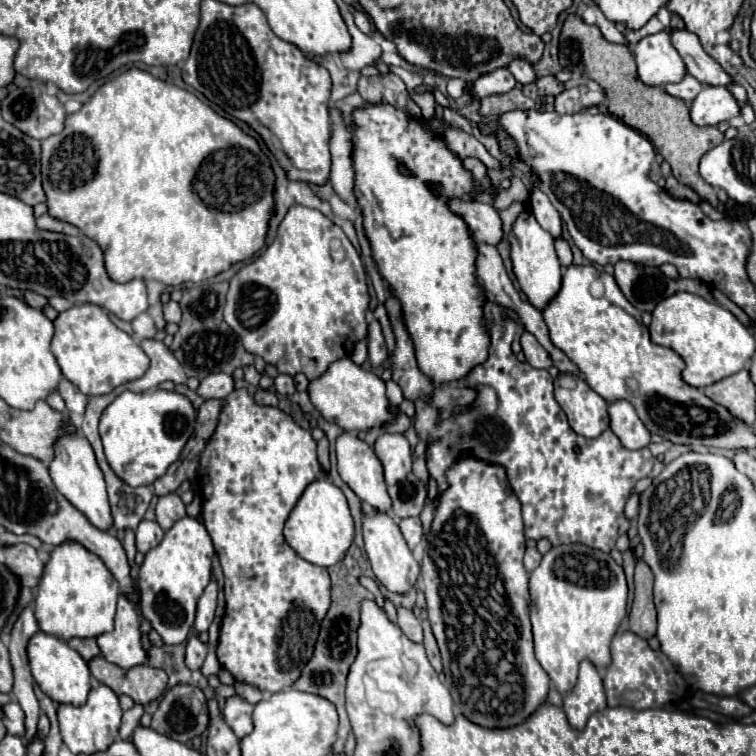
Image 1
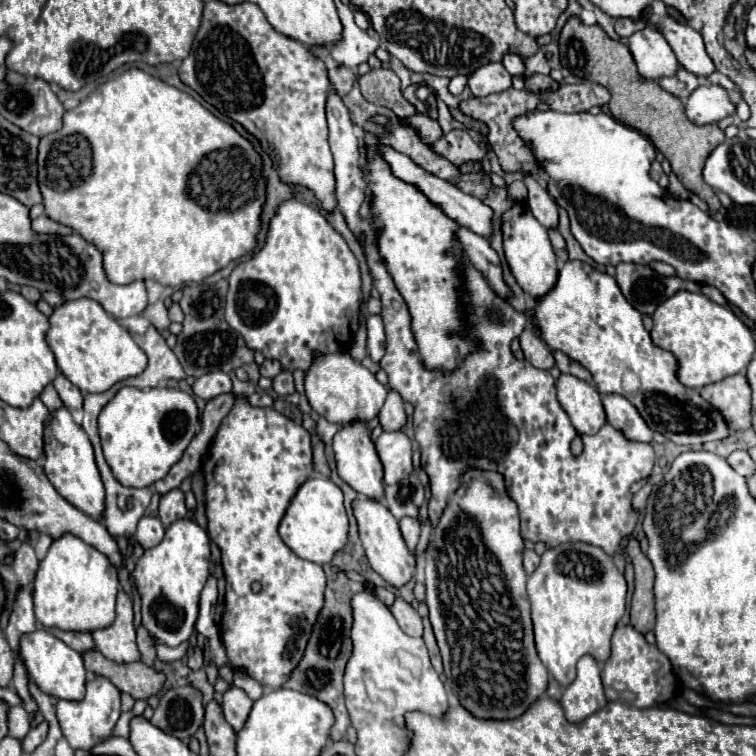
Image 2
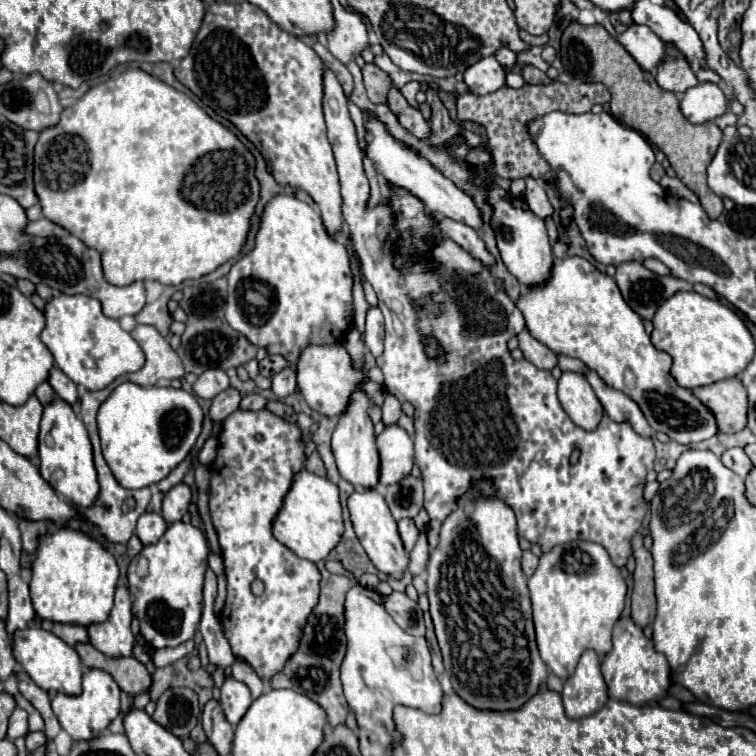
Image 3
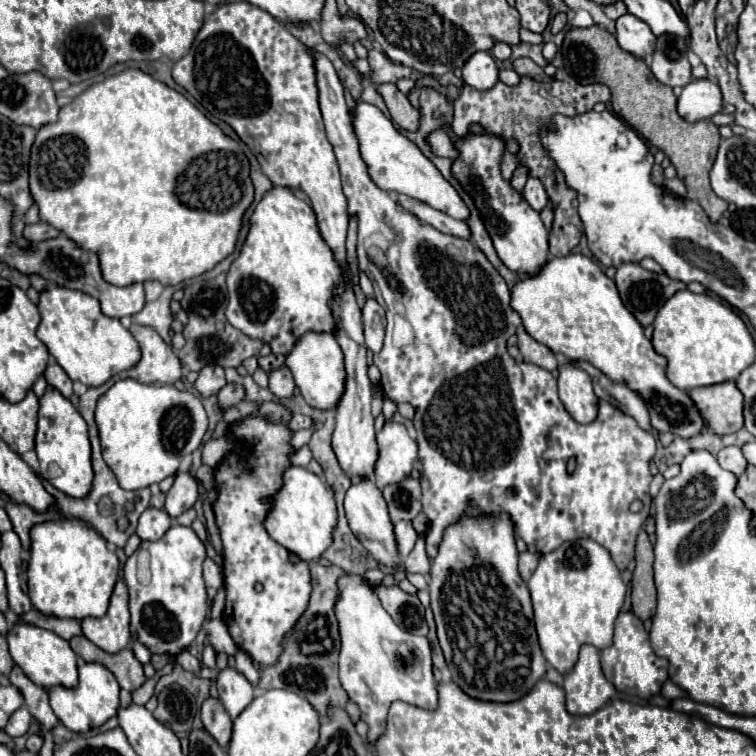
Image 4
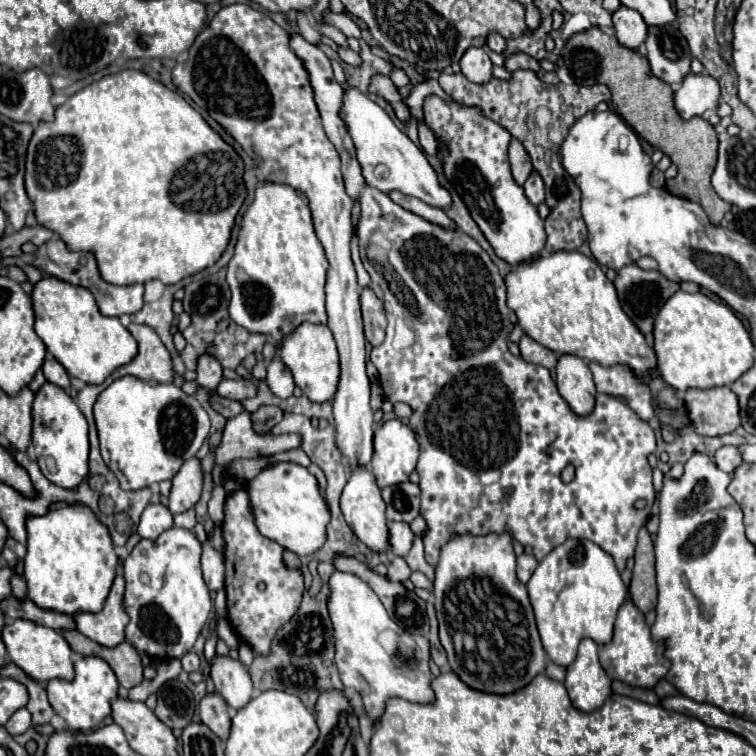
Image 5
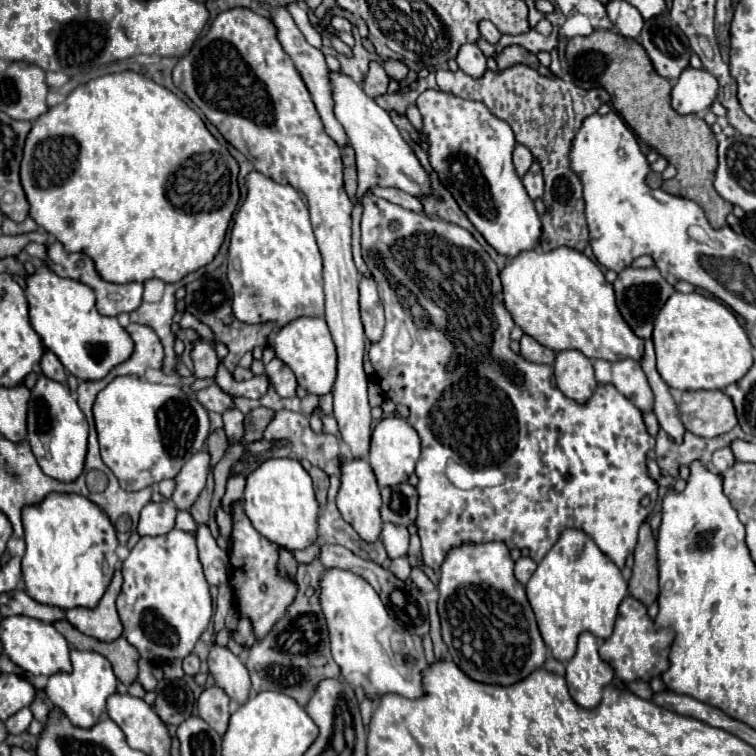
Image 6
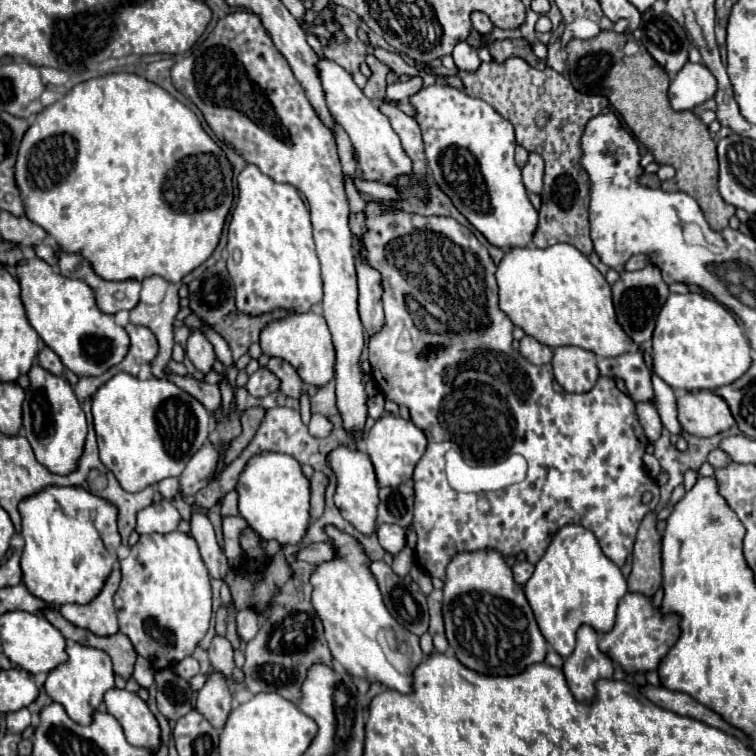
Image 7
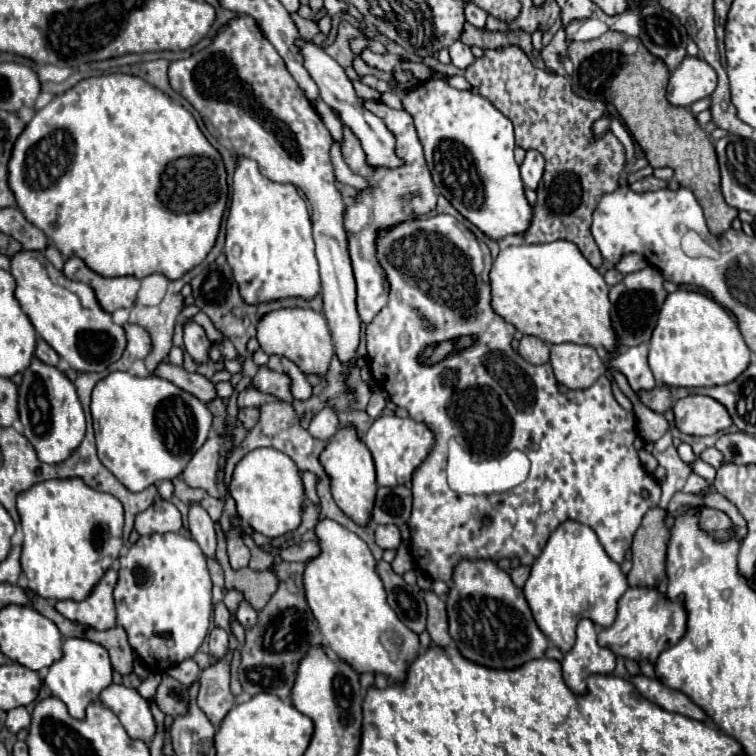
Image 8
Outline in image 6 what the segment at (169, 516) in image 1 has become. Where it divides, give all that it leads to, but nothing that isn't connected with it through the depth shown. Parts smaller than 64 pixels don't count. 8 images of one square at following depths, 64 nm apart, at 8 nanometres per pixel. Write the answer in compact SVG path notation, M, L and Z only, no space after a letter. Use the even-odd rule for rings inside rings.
M202 450L198 454L194 454L178 472L176 480L176 490L172 494L172 502L178 510L190 510L190 506L196 502L196 498L200 496L204 484L206 484L206 476L210 472L208 466L208 452Z

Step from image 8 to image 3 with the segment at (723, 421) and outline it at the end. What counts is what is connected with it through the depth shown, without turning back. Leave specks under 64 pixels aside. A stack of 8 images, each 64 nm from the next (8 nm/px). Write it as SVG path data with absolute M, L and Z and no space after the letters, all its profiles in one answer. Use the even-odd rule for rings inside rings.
M738 376L726 378L692 390L704 406L708 406L718 422L718 430L732 434L748 424L748 392Z

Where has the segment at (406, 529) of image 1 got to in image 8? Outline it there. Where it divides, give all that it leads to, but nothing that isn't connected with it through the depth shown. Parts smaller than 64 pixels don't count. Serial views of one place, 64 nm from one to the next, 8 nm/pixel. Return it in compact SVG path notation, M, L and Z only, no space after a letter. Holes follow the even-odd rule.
M378 526L376 530L376 542L384 550L398 550L402 536L396 526Z

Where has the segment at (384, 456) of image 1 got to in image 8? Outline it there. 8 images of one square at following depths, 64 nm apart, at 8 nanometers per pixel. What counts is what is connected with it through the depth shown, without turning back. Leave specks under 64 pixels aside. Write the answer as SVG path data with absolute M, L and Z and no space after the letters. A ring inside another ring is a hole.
M388 414L388 416L380 416L370 426L370 430L364 438L364 444L368 446L368 450L374 458L378 486L398 486L398 484L410 482L412 472L430 452L430 448L434 444L434 436L426 424L414 422L412 418L398 418L394 414Z

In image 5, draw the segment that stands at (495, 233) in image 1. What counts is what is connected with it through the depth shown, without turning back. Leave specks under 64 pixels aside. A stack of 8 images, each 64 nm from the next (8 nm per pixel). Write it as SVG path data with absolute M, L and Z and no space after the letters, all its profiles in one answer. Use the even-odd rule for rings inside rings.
M348 88L344 92L342 118L354 140L362 174L370 186L382 192L400 190L440 210L448 210L452 206L452 194L438 182L438 174L426 160L424 152L394 124L394 120L376 102L368 100L366 94L356 88Z

